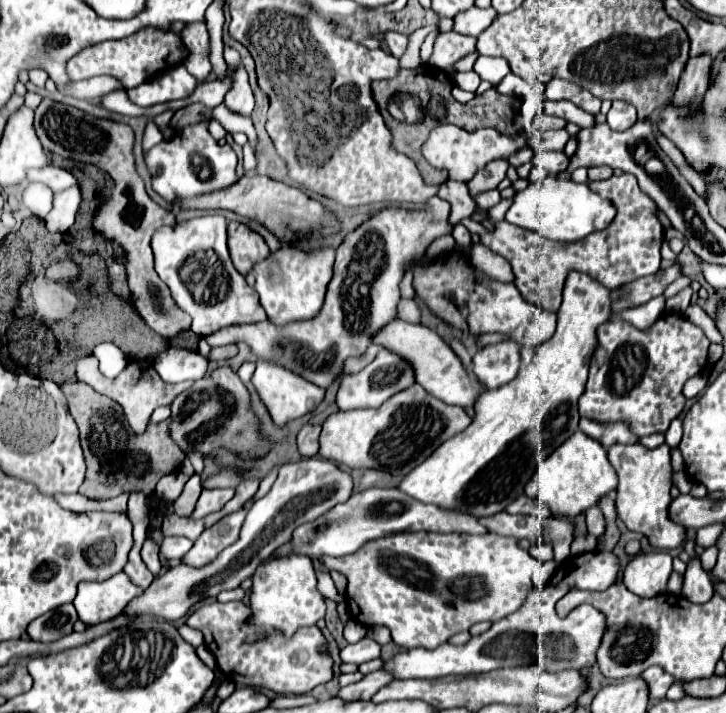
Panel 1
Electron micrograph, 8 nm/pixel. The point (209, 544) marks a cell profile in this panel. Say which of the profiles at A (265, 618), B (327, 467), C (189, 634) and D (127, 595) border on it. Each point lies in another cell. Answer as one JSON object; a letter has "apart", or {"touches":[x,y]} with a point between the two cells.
{"A":"apart","B":{"touches":[222,550]},"C":"apart","D":"apart"}

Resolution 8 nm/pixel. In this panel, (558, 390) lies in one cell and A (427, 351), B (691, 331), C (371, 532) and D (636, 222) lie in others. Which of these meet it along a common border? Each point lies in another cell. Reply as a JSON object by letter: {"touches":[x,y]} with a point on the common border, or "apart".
{"A":{"touches":[478,398]},"B":{"touches":[589,363]},"C":{"touches":[436,504]},"D":{"touches":[582,273]}}

